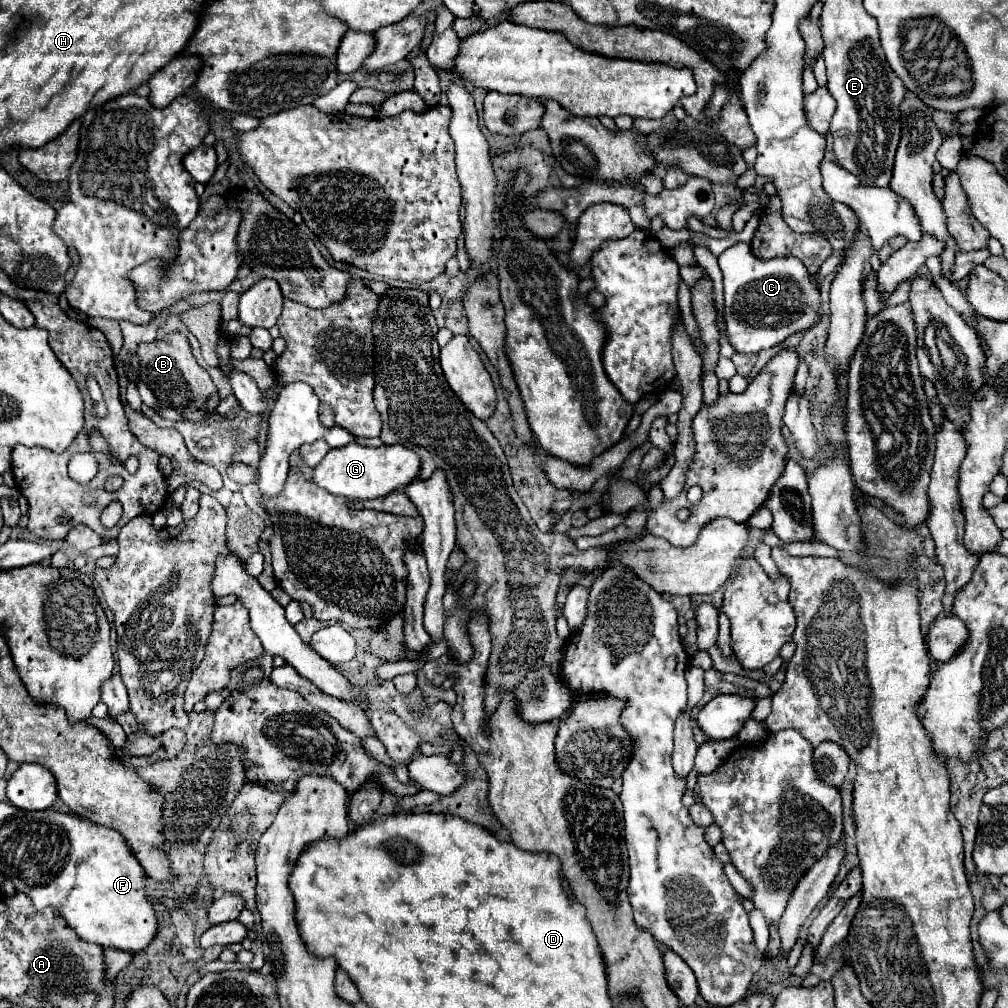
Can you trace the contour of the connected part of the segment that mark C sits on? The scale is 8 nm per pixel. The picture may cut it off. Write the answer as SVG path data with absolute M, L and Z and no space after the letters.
M737 242L719 256L719 268L723 272L723 282L725 282L723 320L725 320L727 338L729 338L731 346L735 348L735 352L759 354L765 348L773 348L773 346L781 344L787 336L791 336L799 330L811 328L815 324L815 320L819 320L821 296L813 284L813 278L803 268L801 260L797 260L793 256L781 256L781 258L763 262L753 256L747 242Z

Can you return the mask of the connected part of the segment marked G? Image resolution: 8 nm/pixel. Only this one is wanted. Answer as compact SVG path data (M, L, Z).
M351 442L343 448L329 450L327 456L313 468L311 478L319 488L335 496L343 496L349 502L355 502L355 500L385 496L393 490L407 486L411 480L417 478L419 466L421 466L419 456L415 456L415 452L411 452L409 448L403 448L401 444L395 444L395 446L383 444L379 448L367 448L367 446L359 446Z

